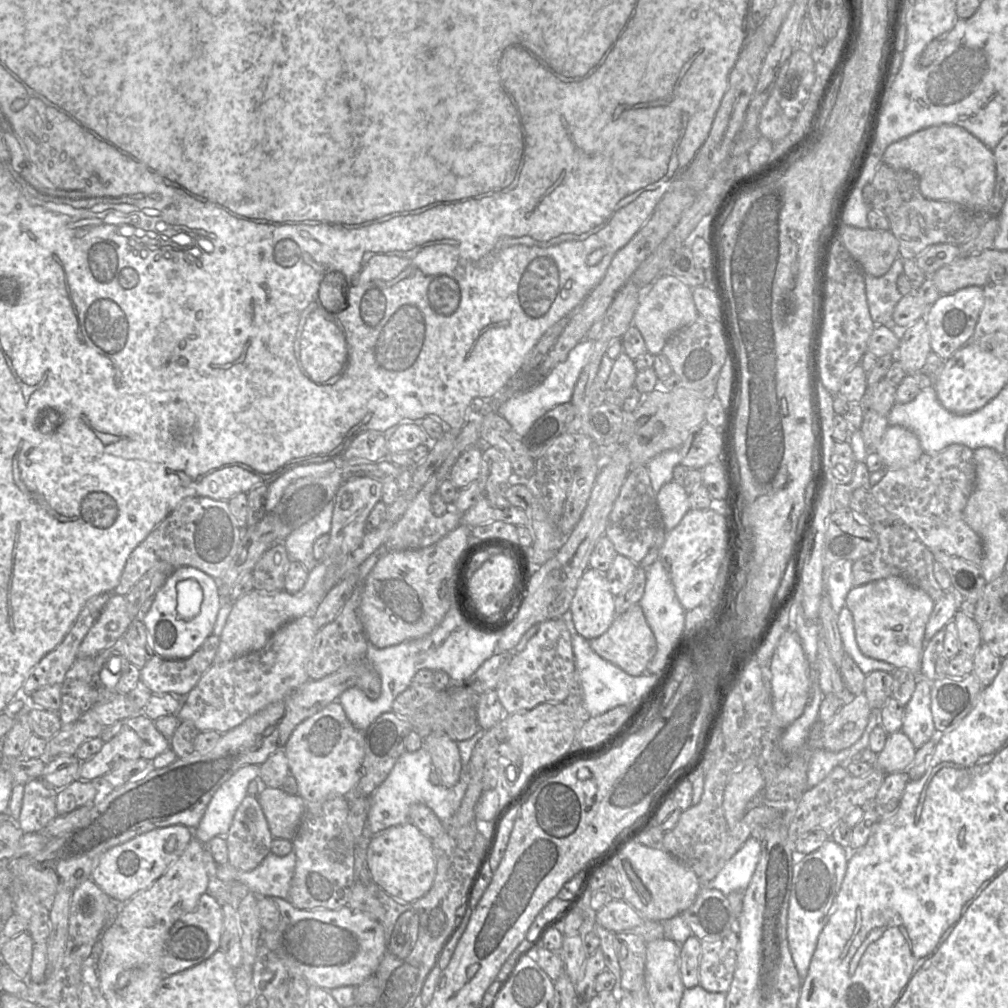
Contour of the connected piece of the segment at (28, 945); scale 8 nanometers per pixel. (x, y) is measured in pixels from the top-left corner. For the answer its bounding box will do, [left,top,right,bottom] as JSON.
[1,932,34,980]

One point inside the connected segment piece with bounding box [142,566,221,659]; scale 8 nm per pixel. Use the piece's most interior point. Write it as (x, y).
(171, 637)

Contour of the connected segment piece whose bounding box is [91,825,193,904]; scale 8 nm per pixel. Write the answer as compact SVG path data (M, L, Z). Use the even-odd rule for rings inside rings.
M183 825L166 826L138 835L102 854L91 874L91 879L118 904L125 903L160 878L182 855L192 838L192 829ZM171 838L175 838L177 843L174 851L168 851L166 848Z

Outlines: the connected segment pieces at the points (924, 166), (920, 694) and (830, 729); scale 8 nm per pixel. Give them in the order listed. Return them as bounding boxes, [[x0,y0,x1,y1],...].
[[882,126,996,213],[901,676,936,750],[821,693,871,752]]

